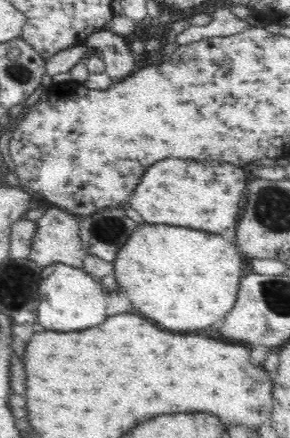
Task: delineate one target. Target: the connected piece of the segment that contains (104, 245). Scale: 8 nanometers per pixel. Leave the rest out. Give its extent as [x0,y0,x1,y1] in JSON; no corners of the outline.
[79,209,140,263]

